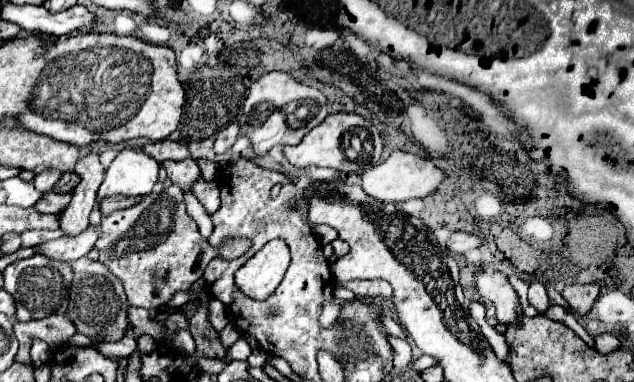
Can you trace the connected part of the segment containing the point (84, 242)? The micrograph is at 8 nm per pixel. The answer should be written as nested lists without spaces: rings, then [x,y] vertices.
[[[89,226],[85,232],[77,236],[63,236],[59,240],[49,240],[47,244],[39,244],[39,252],[45,256],[51,256],[55,260],[73,262],[91,252],[91,248],[97,242],[97,228]]]

